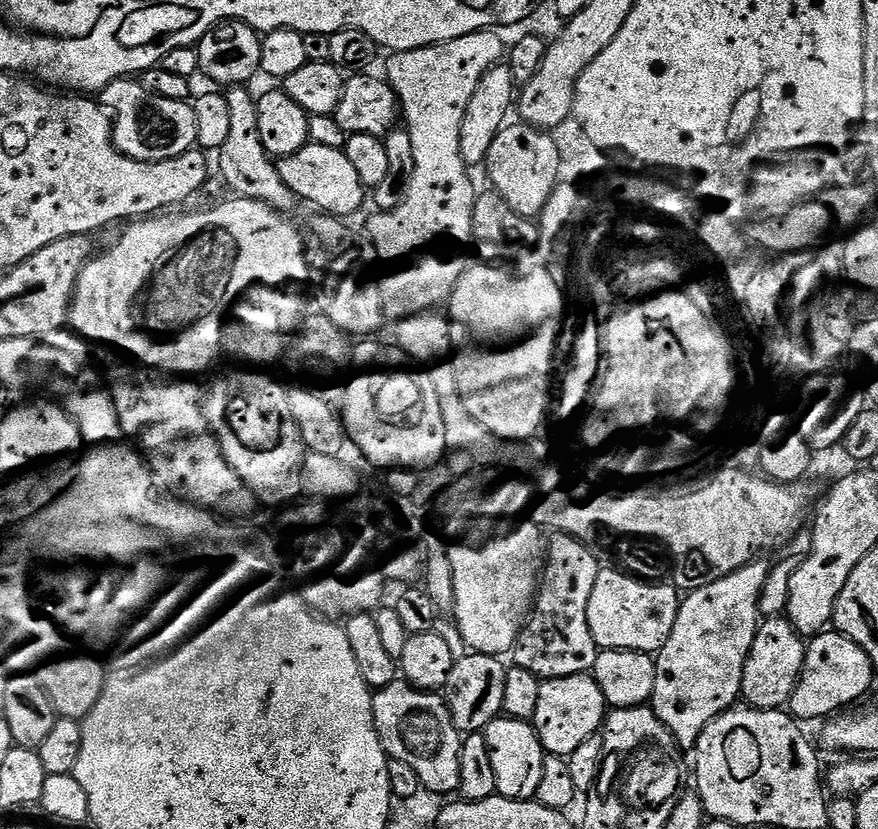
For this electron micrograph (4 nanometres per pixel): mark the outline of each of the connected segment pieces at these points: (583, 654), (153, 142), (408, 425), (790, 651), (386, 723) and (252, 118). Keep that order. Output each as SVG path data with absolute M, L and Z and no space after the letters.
M559 534L548 540L546 563L531 613L510 653L511 659L516 659L515 667L530 670L541 681L582 676L591 673L596 664L598 649L594 634L590 634L586 606L590 606L590 590L594 590L602 564L584 543L583 539Z
M121 78L119 80L112 80L107 84L105 88L99 89L98 100L101 105L106 109L112 126L112 143L115 144L117 150L122 154L126 154L130 158L135 160L141 160L142 162L158 162L159 160L165 160L166 158L174 158L180 156L182 153L189 151L196 144L196 110L191 103L183 100L171 100L170 98L162 98L158 94L154 94L150 90L146 90L143 83L136 78Z
M364 338L359 341L360 344L351 349L350 360L354 365L360 367L360 373L357 376L352 376L348 380L348 385L344 388L344 393L340 396L340 404L338 403L338 415L343 423L344 431L349 441L353 440L354 443L360 447L360 452L372 464L392 464L388 466L399 466L404 470L415 469L415 464L422 464L420 466L428 466L433 462L439 461L446 452L446 426L442 426L442 406L438 406L438 394L434 390L434 382L430 378L430 374L421 365L417 364L406 355L400 348L388 344L375 344L375 339Z
M783 615L761 619L742 674L740 695L743 703L753 708L783 709L791 701L796 683L800 680L805 647L805 637Z
M397 682L379 689L372 697L378 738L389 760L406 762L418 774L421 785L432 792L453 792L460 786L460 742L462 733L452 725L443 695Z
M232 86L227 89L228 132L224 136L224 145L218 149L220 156L220 176L233 188L237 197L245 200L261 200L281 213L288 214L298 198L282 182L275 163L265 152L256 133L256 100L244 86Z

